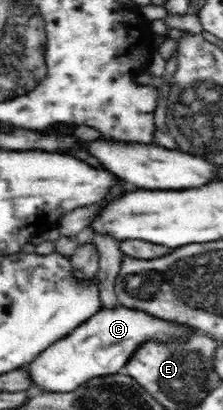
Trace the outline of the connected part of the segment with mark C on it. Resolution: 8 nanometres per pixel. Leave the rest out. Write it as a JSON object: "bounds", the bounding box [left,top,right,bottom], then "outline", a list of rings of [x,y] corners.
{"bounds":[23,304,189,393],"outline":[[[121,304],[113,309],[102,308],[73,329],[69,335],[49,345],[41,355],[23,368],[26,368],[30,380],[37,389],[69,393],[85,385],[90,379],[123,372],[124,365],[143,341],[147,339],[167,341],[171,337],[185,337],[185,333],[189,331],[187,325],[167,323],[163,319],[144,311],[129,309]]]}

